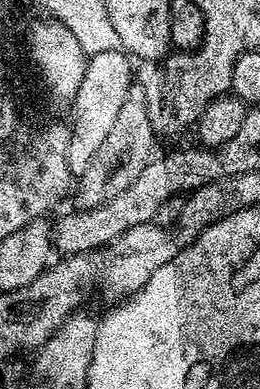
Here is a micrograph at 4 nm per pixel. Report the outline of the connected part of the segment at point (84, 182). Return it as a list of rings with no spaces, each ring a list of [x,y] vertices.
[[[134,81],[128,89],[128,97],[124,97],[124,106],[120,109],[120,114],[116,116],[116,122],[112,125],[112,130],[108,137],[104,137],[100,149],[88,161],[88,169],[84,169],[82,175],[77,176],[76,191],[78,187],[79,211],[92,211],[112,201],[112,197],[120,197],[128,185],[136,182],[136,177],[144,173],[144,169],[155,158],[154,142],[156,136],[152,129],[152,121],[148,121],[148,105],[144,101],[144,89],[142,83]]]

